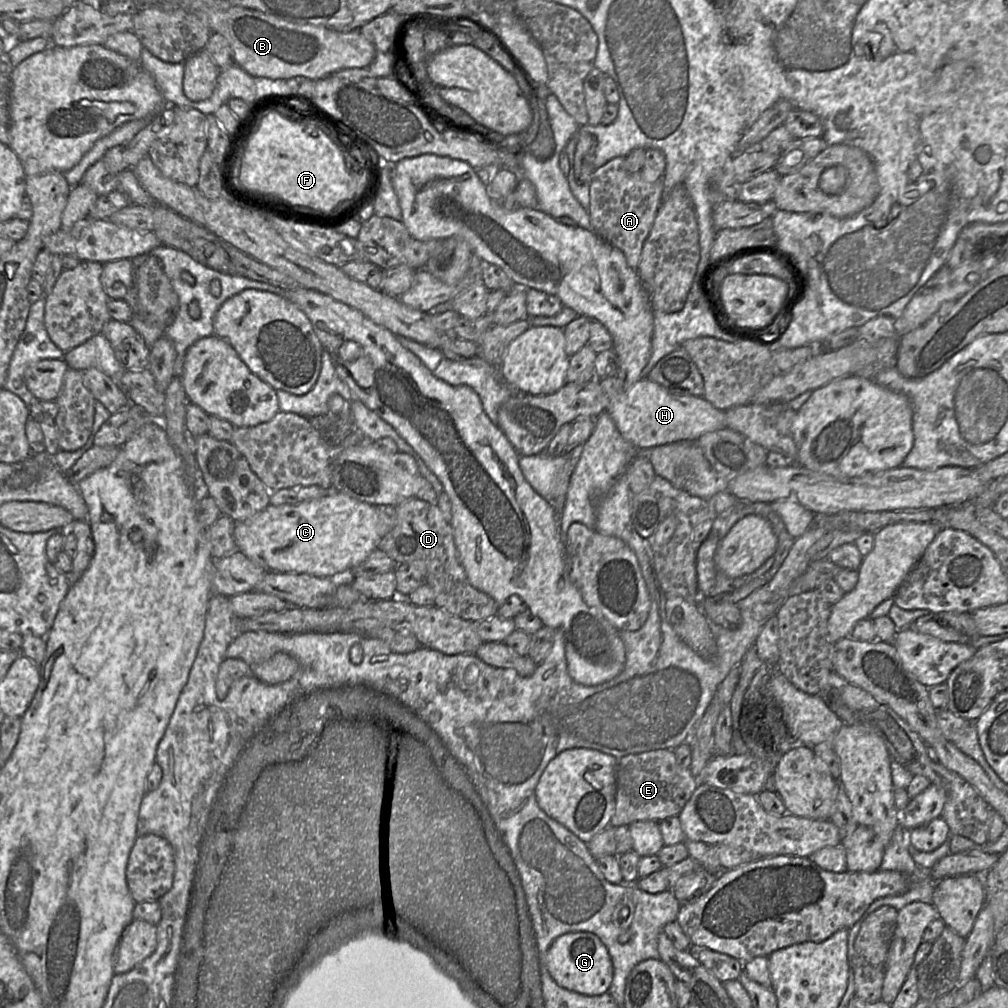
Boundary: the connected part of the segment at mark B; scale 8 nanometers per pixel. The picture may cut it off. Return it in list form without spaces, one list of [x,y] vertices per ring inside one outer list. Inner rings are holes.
[[[233,6],[224,11],[185,10],[199,17],[212,33],[223,35],[229,42],[234,64],[244,69],[252,77],[286,80],[306,77],[318,80],[347,68],[367,68],[375,58],[374,45],[361,34],[359,29],[339,32],[322,26],[297,24],[263,12]]]

